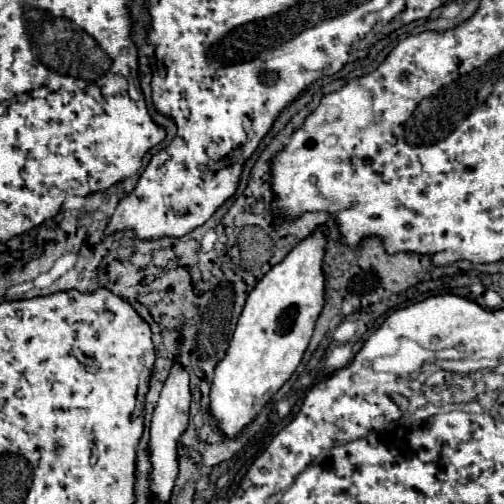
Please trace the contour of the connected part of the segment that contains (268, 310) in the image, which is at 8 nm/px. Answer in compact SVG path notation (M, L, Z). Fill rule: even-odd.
M318 226L310 236L300 240L280 264L272 266L250 292L230 348L214 370L210 390L210 408L224 434L236 436L248 420L254 420L300 364L314 324L324 308L324 254L326 228Z

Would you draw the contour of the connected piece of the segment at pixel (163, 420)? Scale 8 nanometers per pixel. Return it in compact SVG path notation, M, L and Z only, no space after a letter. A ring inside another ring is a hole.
M174 358L174 364L170 368L170 374L164 382L164 388L160 392L158 406L152 416L152 428L150 428L150 460L152 460L152 492L160 496L160 500L170 498L170 490L174 486L176 474L178 474L178 460L176 460L176 444L180 434L184 432L188 424L188 410L190 410L190 388L188 388L188 370L180 364L178 358Z

